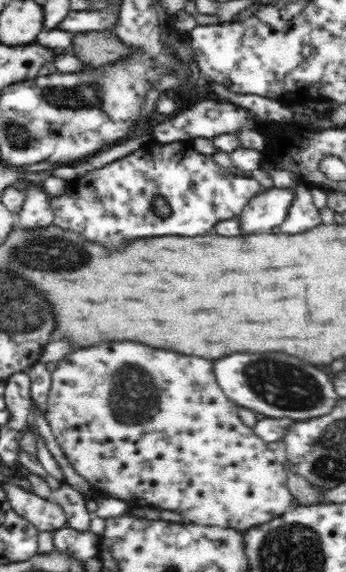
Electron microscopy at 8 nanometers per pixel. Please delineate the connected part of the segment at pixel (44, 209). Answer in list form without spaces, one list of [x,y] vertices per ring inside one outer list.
[[[22,186],[24,193],[24,202],[22,208],[16,215],[17,226],[26,230],[26,226],[44,226],[44,224],[52,224],[54,214],[50,208],[50,200],[48,194],[42,192],[36,186]]]

